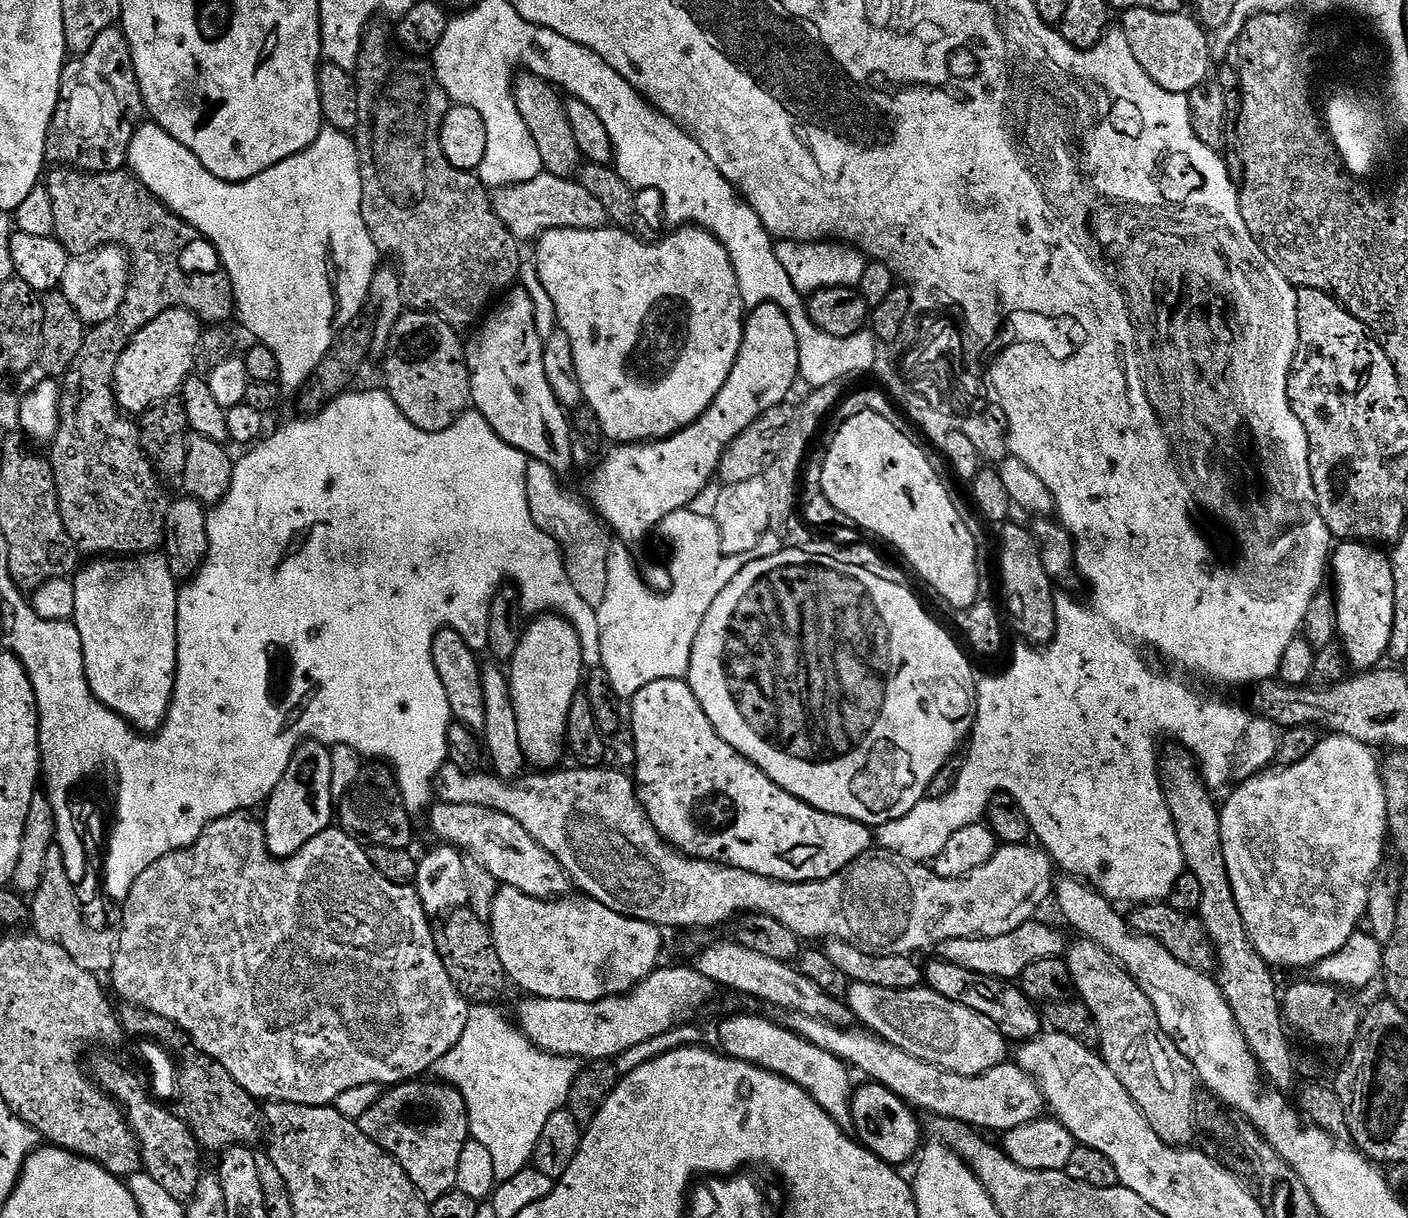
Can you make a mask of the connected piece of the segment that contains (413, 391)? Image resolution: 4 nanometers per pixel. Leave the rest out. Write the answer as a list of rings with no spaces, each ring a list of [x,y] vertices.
[[[405,311],[396,319],[384,352],[384,384],[389,398],[418,430],[441,432],[469,411],[472,398],[468,353],[461,333],[432,312]]]

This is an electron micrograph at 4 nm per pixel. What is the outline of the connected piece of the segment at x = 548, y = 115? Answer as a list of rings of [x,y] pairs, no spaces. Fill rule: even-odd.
[[[527,70],[515,77],[510,91],[518,106],[518,114],[522,114],[522,122],[526,122],[526,130],[530,130],[530,138],[534,138],[534,146],[538,146],[541,169],[563,180],[573,179],[582,167],[582,157],[574,130],[570,130],[570,118],[566,118],[565,97],[549,80],[538,78]]]

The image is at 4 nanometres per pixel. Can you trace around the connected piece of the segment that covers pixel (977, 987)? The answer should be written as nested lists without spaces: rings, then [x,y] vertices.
[[[933,958],[924,968],[924,984],[942,994],[942,998],[950,998],[950,1002],[958,1002],[986,1018],[1009,1042],[1033,1040],[1041,1035],[1041,1009],[1040,1012],[1036,1009],[1039,1007],[1028,999],[1019,983],[990,974],[978,974],[974,970],[966,970],[966,966],[954,966],[949,960]]]

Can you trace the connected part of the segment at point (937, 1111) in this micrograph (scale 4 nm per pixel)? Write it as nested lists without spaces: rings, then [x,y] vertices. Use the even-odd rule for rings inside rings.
[[[799,1014],[793,1015],[791,1020],[793,1032],[814,1042],[814,1046],[822,1046],[822,1050],[834,1054],[857,1073],[860,1071],[869,1081],[886,1086],[895,1096],[902,1097],[913,1107],[934,1112],[932,1114],[935,1117],[961,1120],[971,1128],[1003,1134],[1045,1115],[1046,1101],[1040,1085],[1015,1062],[999,1064],[977,1076],[963,1076],[930,1062],[922,1062],[898,1050],[898,1046],[886,1042],[882,1037],[856,1026],[831,1024]]]

